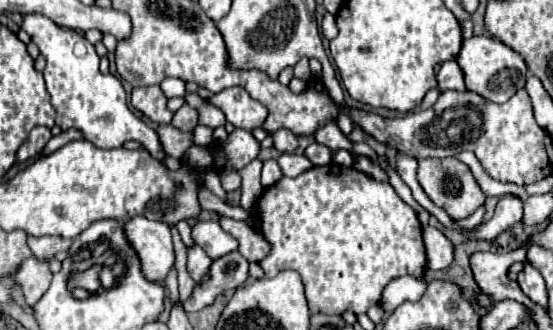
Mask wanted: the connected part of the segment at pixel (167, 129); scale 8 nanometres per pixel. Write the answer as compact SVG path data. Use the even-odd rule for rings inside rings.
M160 125L160 127L158 127L158 135L160 135L160 141L162 141L164 151L166 151L170 157L176 157L176 159L180 159L180 161L186 159L186 151L194 145L192 133L178 131L178 129L172 127L172 125Z

